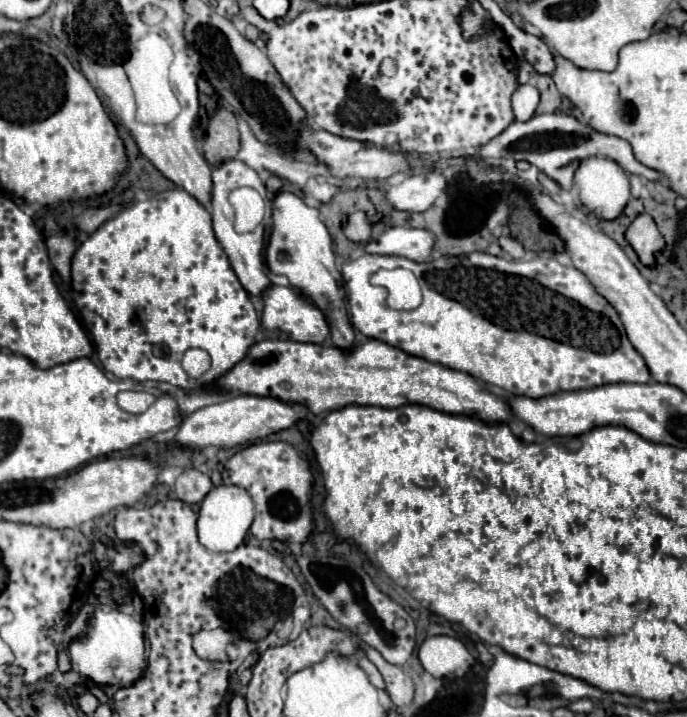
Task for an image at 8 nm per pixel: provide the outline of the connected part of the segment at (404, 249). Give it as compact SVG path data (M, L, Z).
M388 227L388 231L378 239L372 239L364 249L366 253L376 255L398 255L412 261L426 261L434 253L434 237L426 229Z

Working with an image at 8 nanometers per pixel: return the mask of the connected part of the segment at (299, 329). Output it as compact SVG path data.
M270 285L262 293L262 331L270 339L290 339L300 343L324 343L330 335L330 329L326 325L326 317L322 317L320 309L314 309L306 297L298 297L296 289L290 287L278 287Z

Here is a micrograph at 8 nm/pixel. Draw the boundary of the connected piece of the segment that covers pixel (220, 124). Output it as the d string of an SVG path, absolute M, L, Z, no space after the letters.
M216 109L216 113L208 121L202 149L210 165L218 165L218 161L228 161L236 157L240 149L240 133L236 125L236 115L232 111Z

